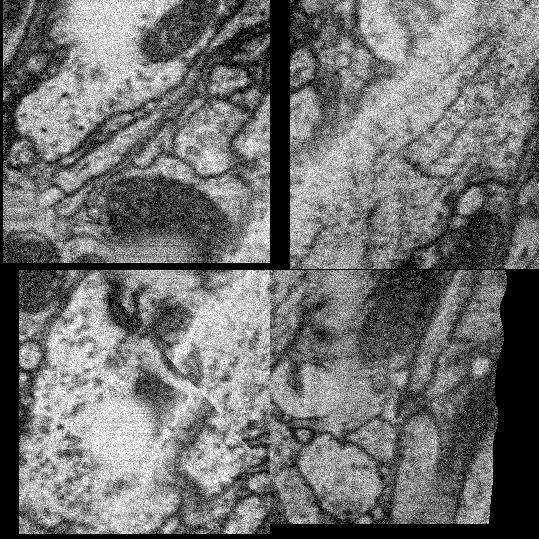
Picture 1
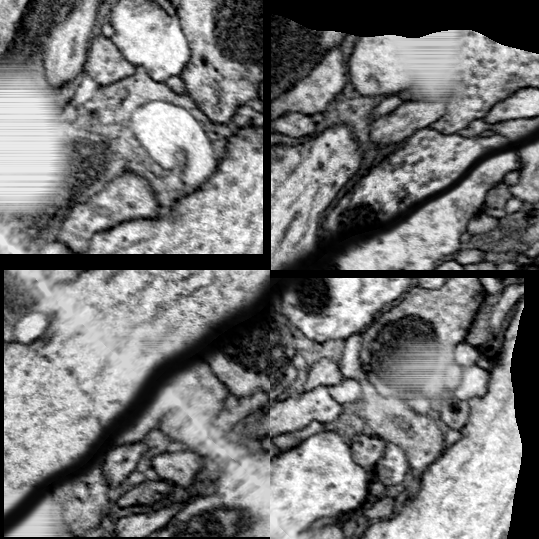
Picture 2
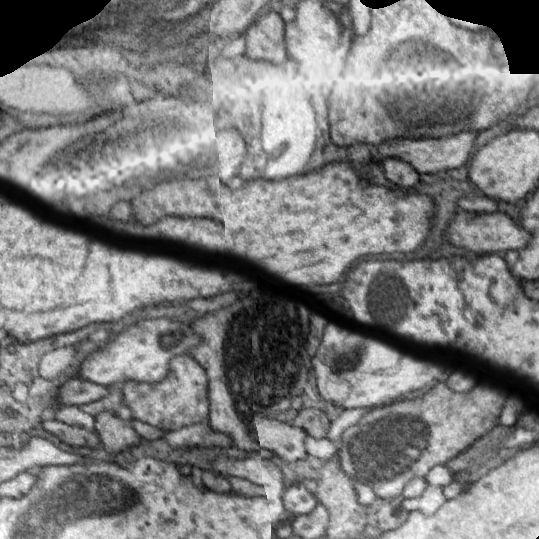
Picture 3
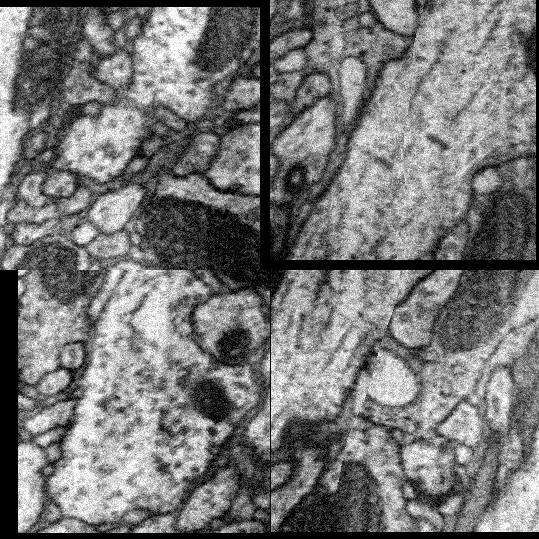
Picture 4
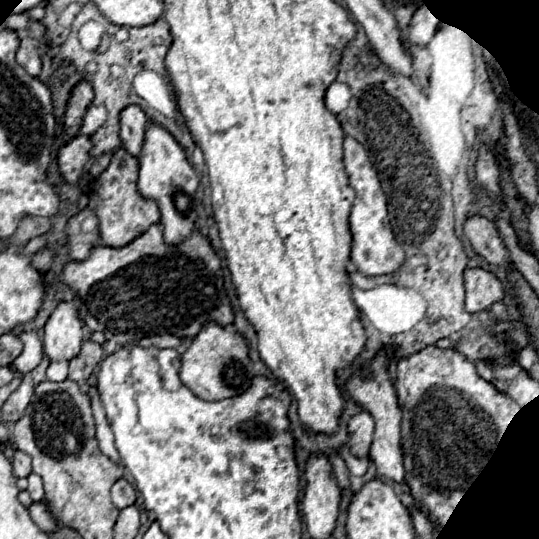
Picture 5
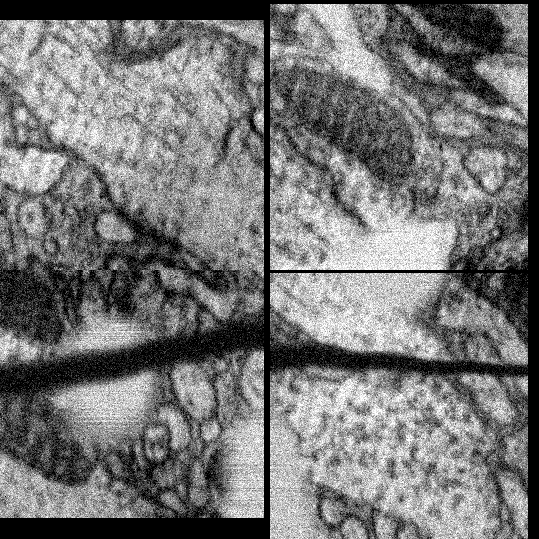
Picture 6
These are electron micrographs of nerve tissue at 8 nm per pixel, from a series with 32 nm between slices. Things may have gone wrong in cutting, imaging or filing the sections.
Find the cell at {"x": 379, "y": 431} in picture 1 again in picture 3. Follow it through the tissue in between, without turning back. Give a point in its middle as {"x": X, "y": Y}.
{"x": 264, "y": 37}

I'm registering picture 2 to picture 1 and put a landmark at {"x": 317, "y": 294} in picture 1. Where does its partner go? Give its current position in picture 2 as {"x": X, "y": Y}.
{"x": 142, "y": 232}

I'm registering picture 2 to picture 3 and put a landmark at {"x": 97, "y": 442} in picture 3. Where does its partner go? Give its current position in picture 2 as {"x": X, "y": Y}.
{"x": 171, "y": 488}

